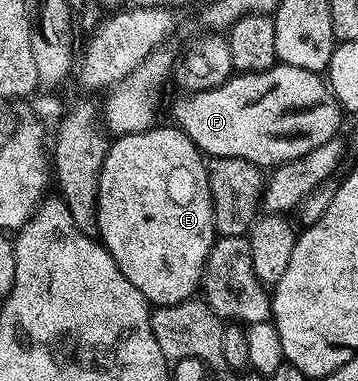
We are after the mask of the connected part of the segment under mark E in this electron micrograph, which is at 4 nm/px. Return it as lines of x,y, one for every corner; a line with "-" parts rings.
154,125
148,131
122,135
109,144
99,177
97,230
100,242
119,265
123,277
143,293
150,304
170,307
194,298
201,286
201,274
215,242
213,202
209,192
206,160
190,139
175,125

